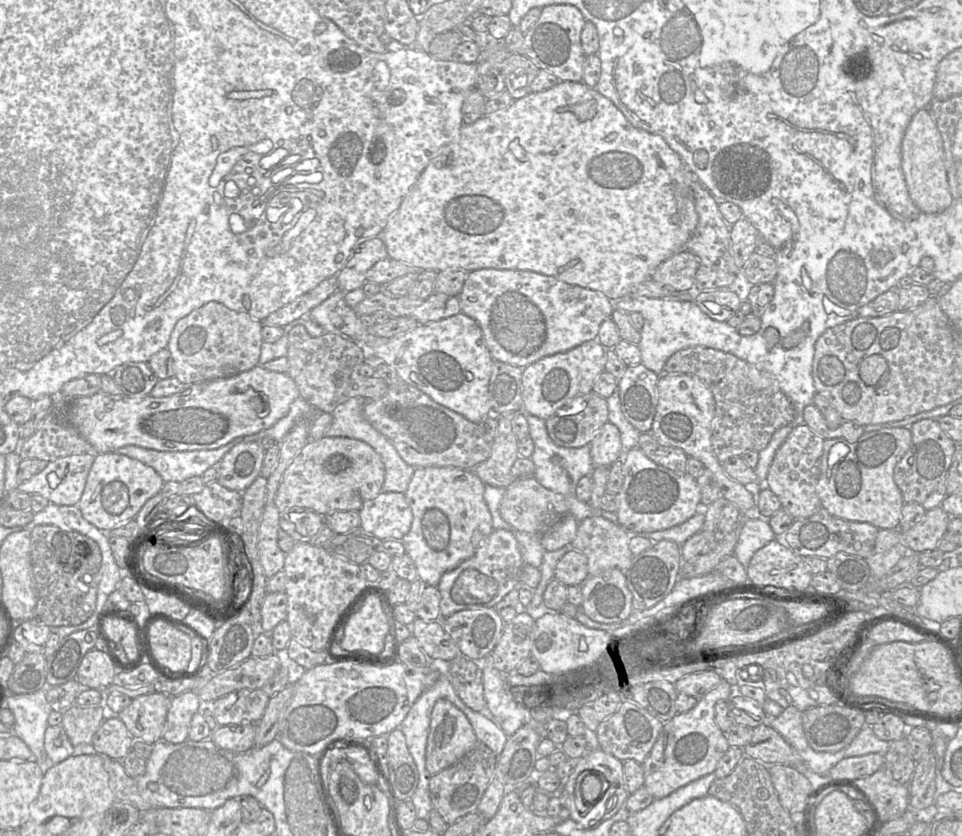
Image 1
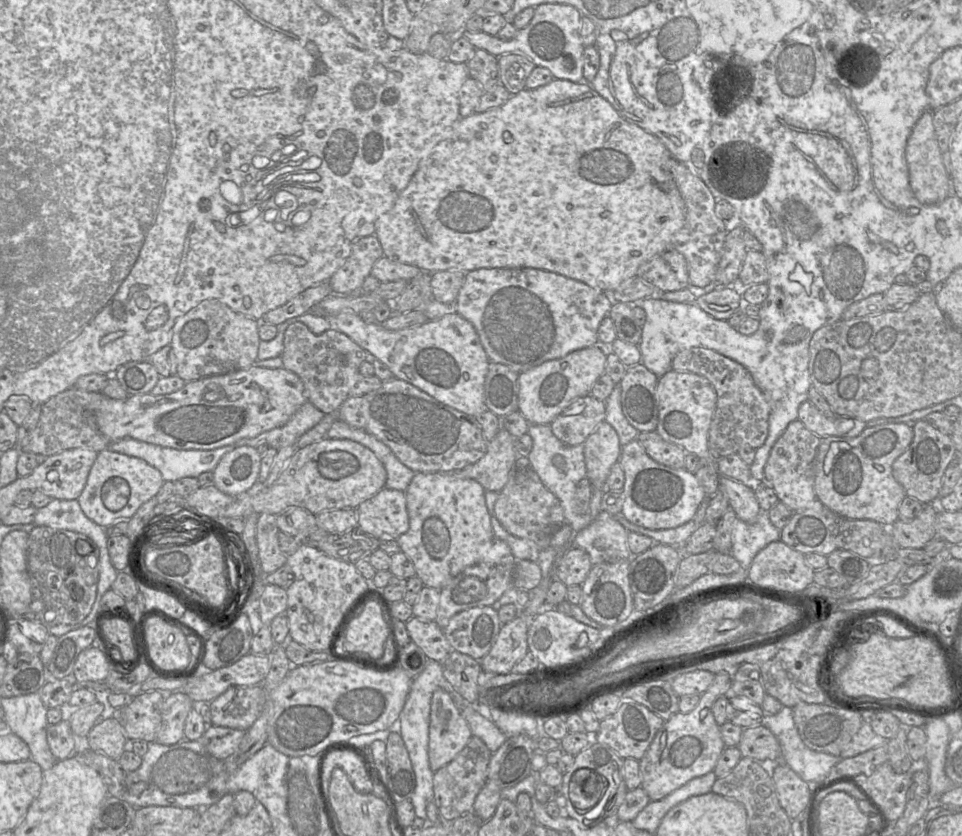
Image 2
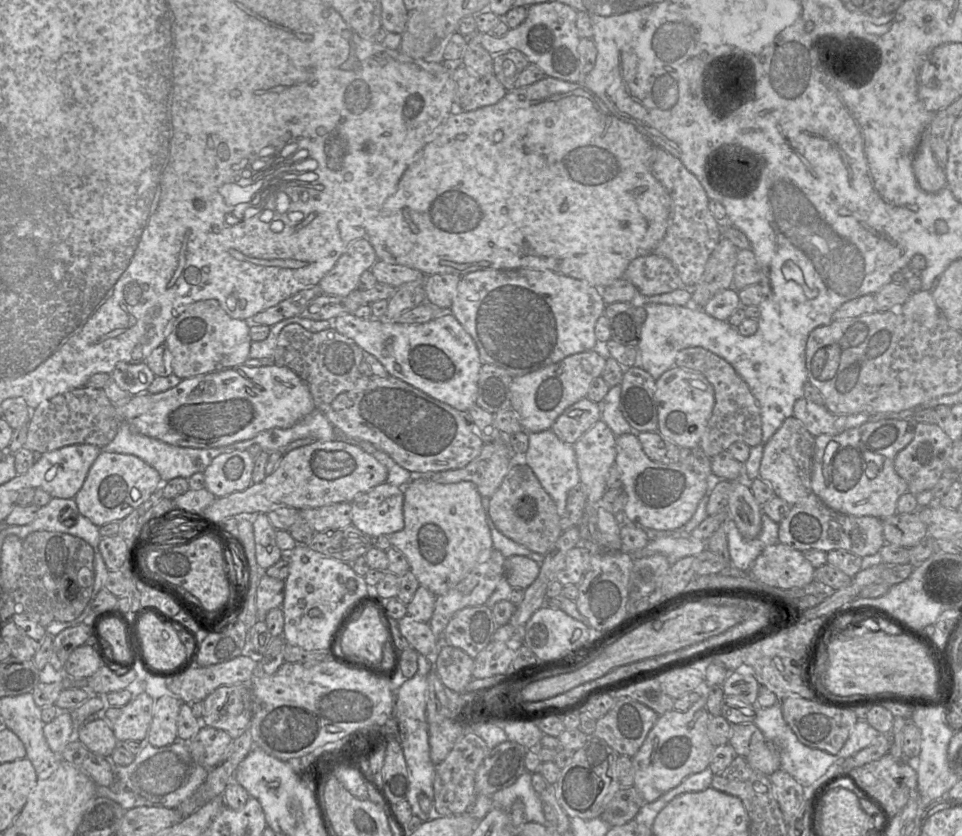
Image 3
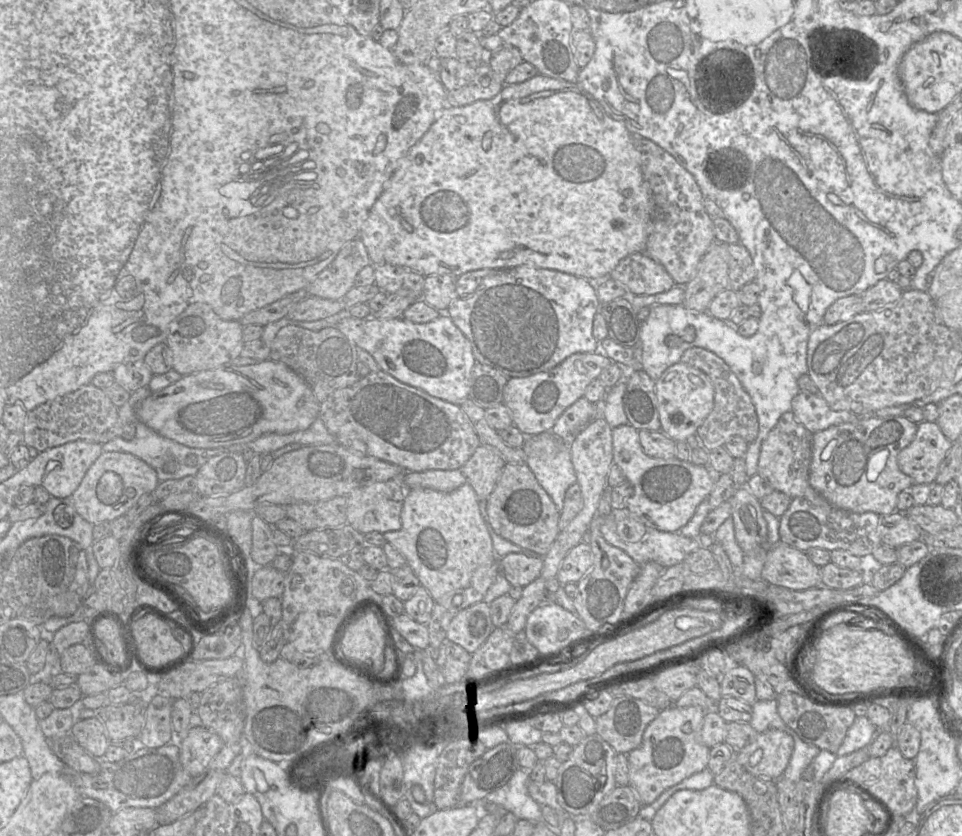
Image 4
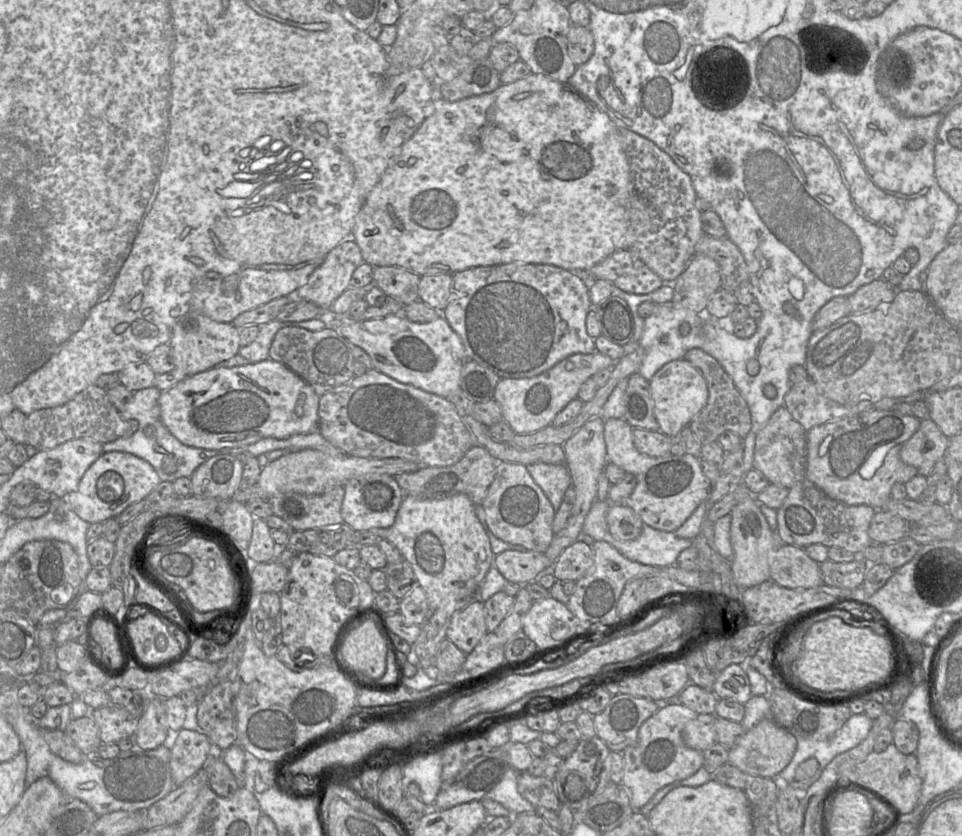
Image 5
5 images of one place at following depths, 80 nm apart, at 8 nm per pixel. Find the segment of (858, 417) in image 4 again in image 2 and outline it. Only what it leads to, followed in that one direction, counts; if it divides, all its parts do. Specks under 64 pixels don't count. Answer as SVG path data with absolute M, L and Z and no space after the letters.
M810 400L799 406L798 419L819 437L857 437L867 426L858 419L827 417Z

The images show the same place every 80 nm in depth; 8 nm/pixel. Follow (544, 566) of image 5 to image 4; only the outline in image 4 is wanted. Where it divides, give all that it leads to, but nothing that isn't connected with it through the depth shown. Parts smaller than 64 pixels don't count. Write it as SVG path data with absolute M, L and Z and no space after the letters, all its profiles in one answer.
M509 553L498 559L500 572L512 586L527 586L540 576L543 569L543 557Z

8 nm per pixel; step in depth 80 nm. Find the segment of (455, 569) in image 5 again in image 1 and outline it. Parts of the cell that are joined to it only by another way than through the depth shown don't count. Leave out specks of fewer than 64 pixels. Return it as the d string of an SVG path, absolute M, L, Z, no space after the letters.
M450 466L415 468L405 492L413 521L410 530L400 541L416 566L418 579L424 584L437 587L441 576L472 557L494 530L492 516L484 499L484 487L485 484L470 469Z

